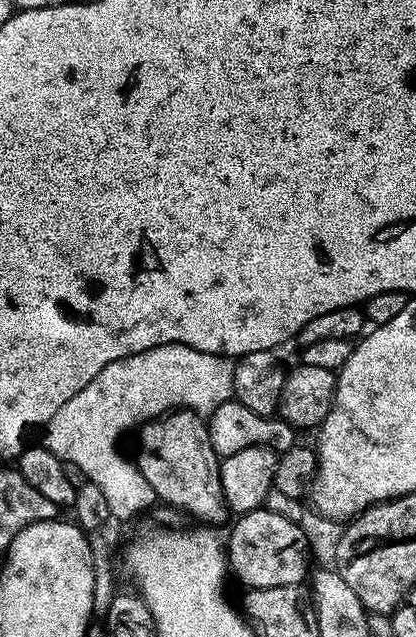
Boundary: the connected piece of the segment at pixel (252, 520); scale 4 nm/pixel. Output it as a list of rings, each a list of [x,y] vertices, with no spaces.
[[[263,505],[246,514],[239,514],[228,535],[228,567],[243,583],[243,588],[299,585],[307,578],[306,566],[310,563],[310,543],[306,531],[278,511],[269,511]]]

